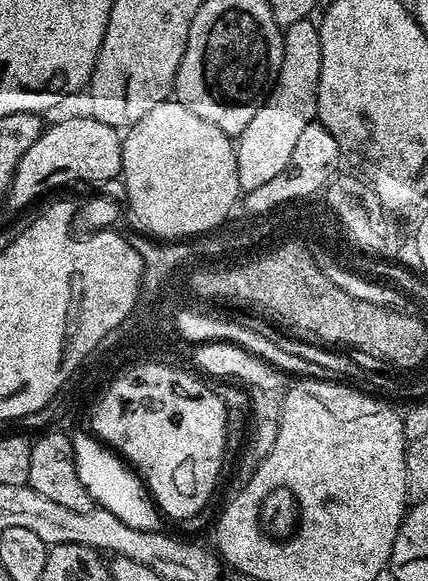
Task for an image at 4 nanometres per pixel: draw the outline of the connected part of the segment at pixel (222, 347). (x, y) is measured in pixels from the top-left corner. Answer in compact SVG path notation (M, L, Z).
M211 342L198 344L192 351L194 363L209 375L213 375L215 379L230 379L238 381L242 386L250 386L251 379L255 378L257 371L261 371L261 377L257 384L250 386L248 391L251 395L251 417L253 420L254 439L251 444L245 448L245 455L241 461L241 469L244 476L249 477L252 472L256 470L260 460L268 453L268 449L273 445L275 440L275 433L272 425L279 417L279 408L283 406L283 396L285 391L290 390L293 381L290 376L287 376L274 367L269 366L267 362L263 362L256 358L255 355L249 353L247 350L241 349L232 343L225 342Z

